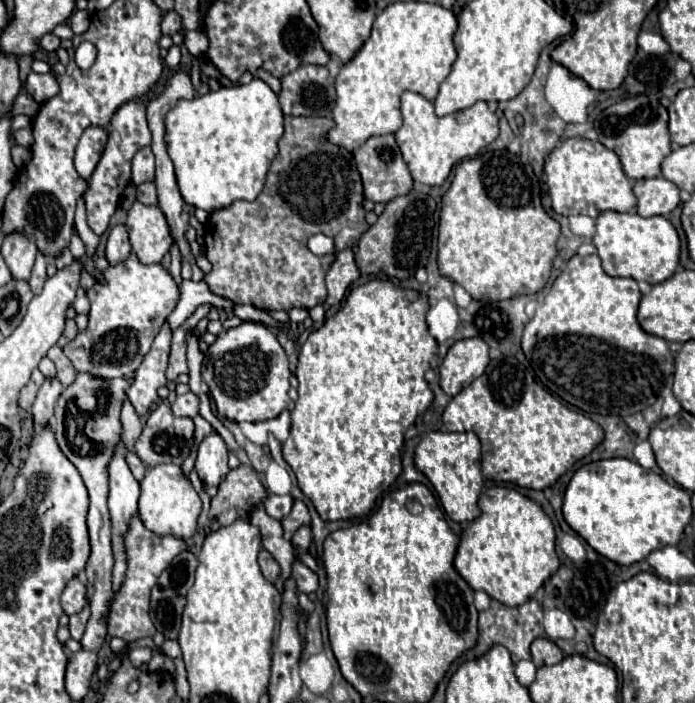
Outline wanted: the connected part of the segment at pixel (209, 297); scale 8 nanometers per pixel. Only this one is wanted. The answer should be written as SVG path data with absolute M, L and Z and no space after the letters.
M183 280L179 304L177 304L177 308L171 312L171 316L167 318L169 328L171 328L171 330L177 330L179 326L183 326L183 322L185 322L185 320L195 312L195 308L201 306L201 304L213 304L213 306L225 308L227 312L233 310L233 302L227 300L227 298L215 296L215 294L207 288L207 284L205 284L203 280L201 280L201 282Z

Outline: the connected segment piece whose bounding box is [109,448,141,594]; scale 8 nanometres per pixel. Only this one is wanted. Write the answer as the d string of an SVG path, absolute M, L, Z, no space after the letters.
M121 448L115 452L109 464L109 514L111 514L111 542L113 542L113 594L121 588L127 570L127 552L125 552L125 534L129 530L129 520L137 516L139 502L139 482L133 478Z

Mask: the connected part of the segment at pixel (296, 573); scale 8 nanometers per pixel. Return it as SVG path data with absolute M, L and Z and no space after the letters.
M293 560L293 580L295 580L295 584L297 584L297 588L301 590L301 592L305 592L305 594L309 594L309 592L315 592L317 590L317 574L315 572L311 572L305 564L301 564L299 560Z

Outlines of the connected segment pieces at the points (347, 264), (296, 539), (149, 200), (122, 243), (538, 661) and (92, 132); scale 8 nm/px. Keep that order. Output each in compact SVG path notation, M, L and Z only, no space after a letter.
M351 250L337 252L337 258L327 272L327 300L325 302L329 306L337 306L345 298L347 288L357 278L359 278L359 272L353 262L353 252Z
M307 526L299 528L297 534L293 536L293 544L301 546L301 548L309 548L309 544L311 544L311 528L307 528Z
M145 182L137 188L137 200L145 206L155 206L157 204L157 192L155 192L155 184L153 182Z
M123 224L115 226L109 234L109 240L107 240L107 250L105 250L105 256L109 260L109 264L117 264L121 260L125 260L131 252L131 244L129 244L129 234L127 234L127 228Z
M545 638L533 640L531 656L533 656L533 664L537 668L541 668L541 666L553 666L553 664L559 664L563 660L563 652L555 646L555 642L545 640Z
M87 128L77 144L77 152L75 152L75 168L79 172L81 178L89 180L99 158L101 158L101 150L103 144L107 142L107 132L105 128Z

